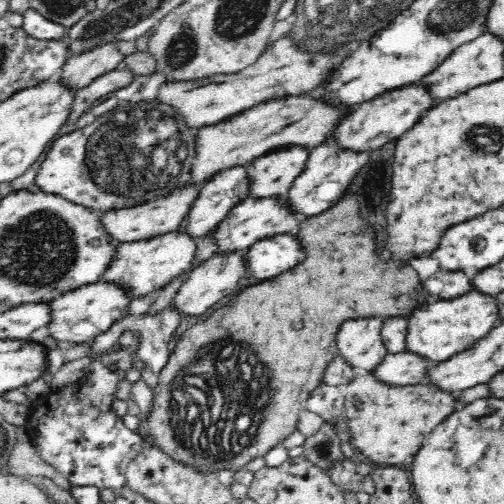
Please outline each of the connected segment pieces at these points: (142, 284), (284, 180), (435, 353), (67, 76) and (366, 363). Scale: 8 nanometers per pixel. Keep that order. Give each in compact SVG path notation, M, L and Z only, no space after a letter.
M182 229L148 239L119 243L113 264L102 274L102 280L124 284L134 295L133 298L159 292L171 280L196 266L196 248L194 236Z
M289 145L250 162L247 167L252 180L251 196L288 197L294 180L306 170L308 159L309 148Z
M472 290L460 298L438 300L436 304L424 304L414 310L407 320L406 350L436 362L448 360L455 354L472 348L502 321L496 295L478 290Z
M116 42L102 44L78 56L68 56L60 67L59 83L68 90L80 90L98 76L116 69L123 58Z
M381 317L348 319L338 330L338 350L353 367L374 371L389 352L382 339Z

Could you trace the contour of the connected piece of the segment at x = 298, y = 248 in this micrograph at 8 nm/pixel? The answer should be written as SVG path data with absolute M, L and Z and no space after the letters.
M297 233L276 234L247 249L248 271L253 282L279 276L308 258L305 243Z

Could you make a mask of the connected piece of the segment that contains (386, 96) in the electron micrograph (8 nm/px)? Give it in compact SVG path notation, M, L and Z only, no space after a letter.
M422 81L386 91L380 96L356 105L353 112L338 126L334 138L337 138L341 146L347 150L352 148L357 152L376 151L384 144L400 139L410 128L414 128L414 124L418 124L420 118L426 112L430 112L430 108L434 108L438 102L439 100L430 96L429 87Z

